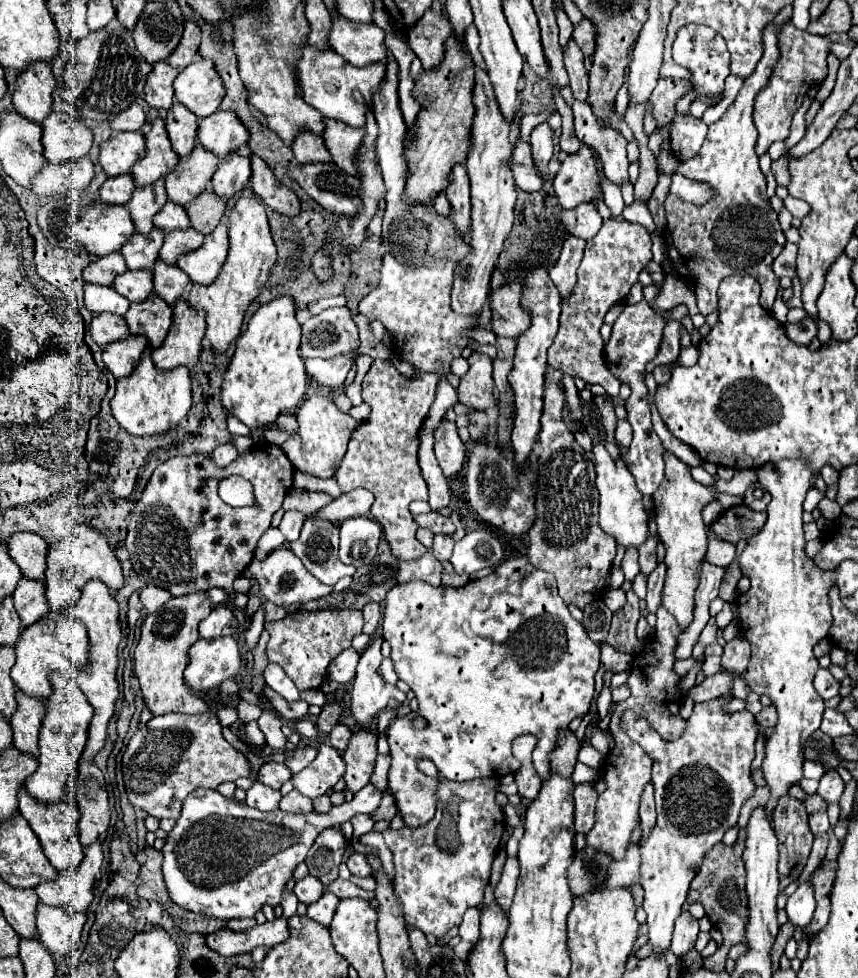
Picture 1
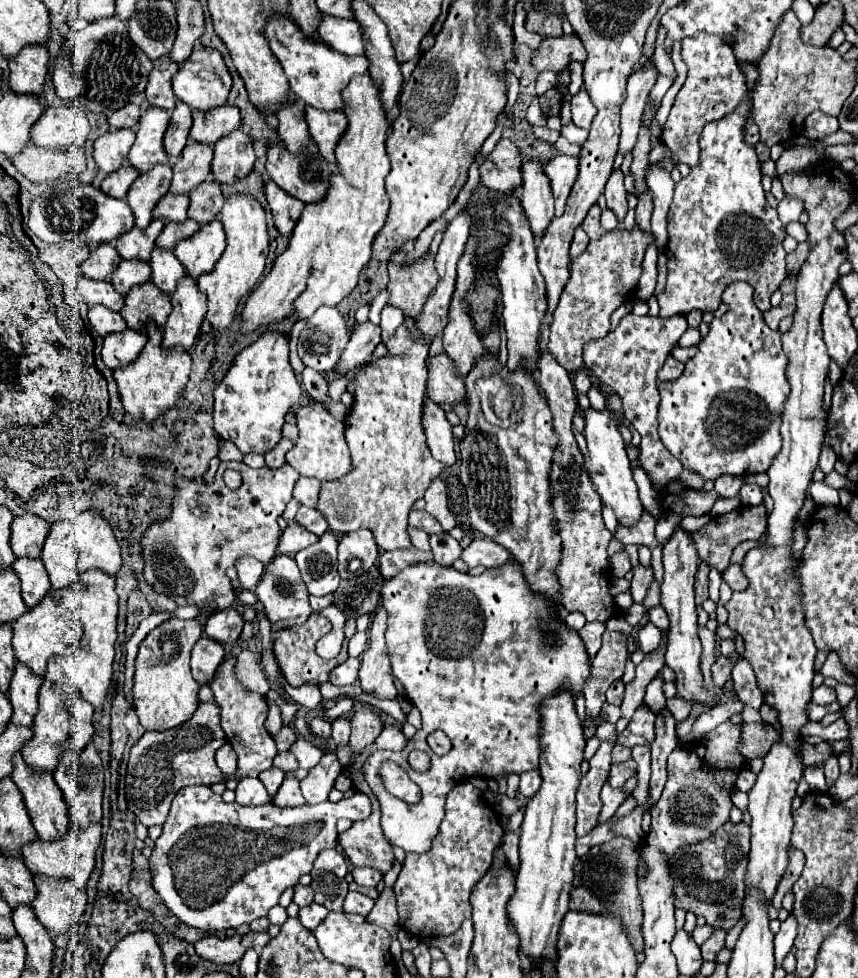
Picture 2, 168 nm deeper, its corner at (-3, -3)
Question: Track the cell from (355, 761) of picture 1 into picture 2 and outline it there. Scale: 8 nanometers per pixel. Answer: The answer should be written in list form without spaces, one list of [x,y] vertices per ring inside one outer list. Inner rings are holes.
[[[358,709],[350,721],[352,721],[350,747],[354,751],[362,751],[364,747],[372,745],[384,727],[384,723],[380,721],[380,715],[372,709]]]

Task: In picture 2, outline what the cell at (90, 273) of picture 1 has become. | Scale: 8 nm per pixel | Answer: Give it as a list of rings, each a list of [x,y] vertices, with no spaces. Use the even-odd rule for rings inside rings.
[[[102,243],[82,263],[82,269],[84,269],[84,275],[90,277],[90,279],[108,281],[110,275],[112,275],[112,271],[118,267],[120,261],[122,259],[120,259],[118,251],[114,249],[114,243]]]

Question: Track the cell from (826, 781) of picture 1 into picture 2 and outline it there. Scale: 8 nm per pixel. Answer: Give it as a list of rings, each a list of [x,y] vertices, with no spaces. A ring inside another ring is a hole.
[[[830,757],[830,759],[826,759],[826,763],[824,763],[824,775],[826,775],[826,783],[828,785],[834,785],[834,781],[838,779],[838,775],[840,775],[840,769],[838,769],[838,757]]]

